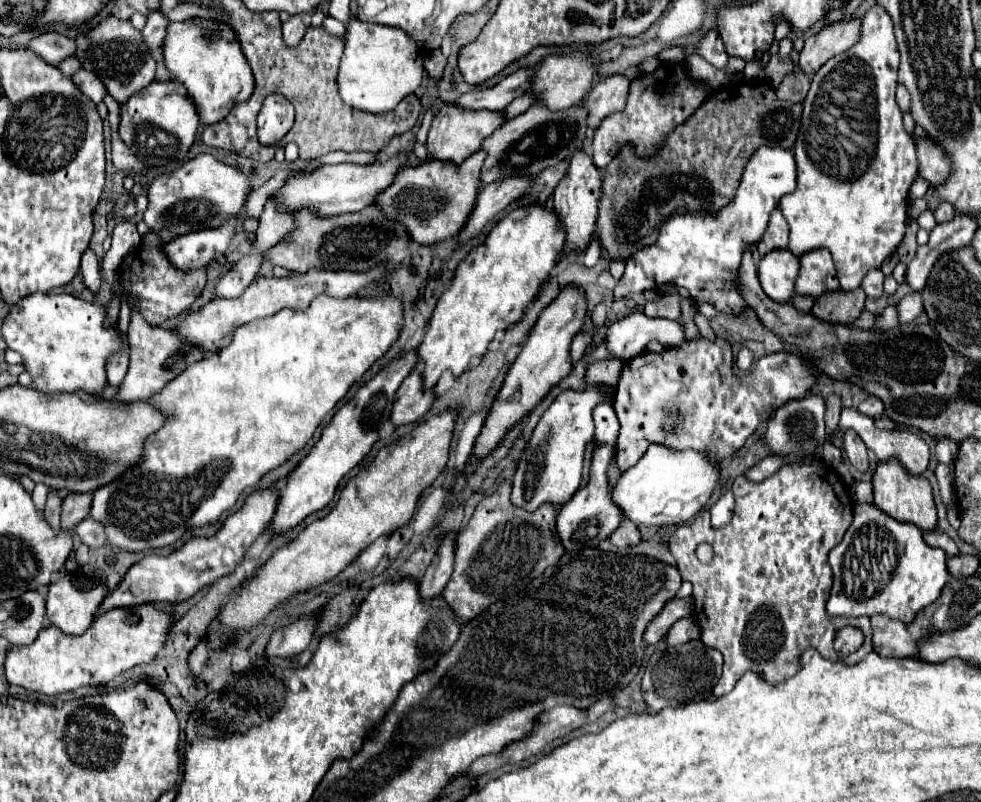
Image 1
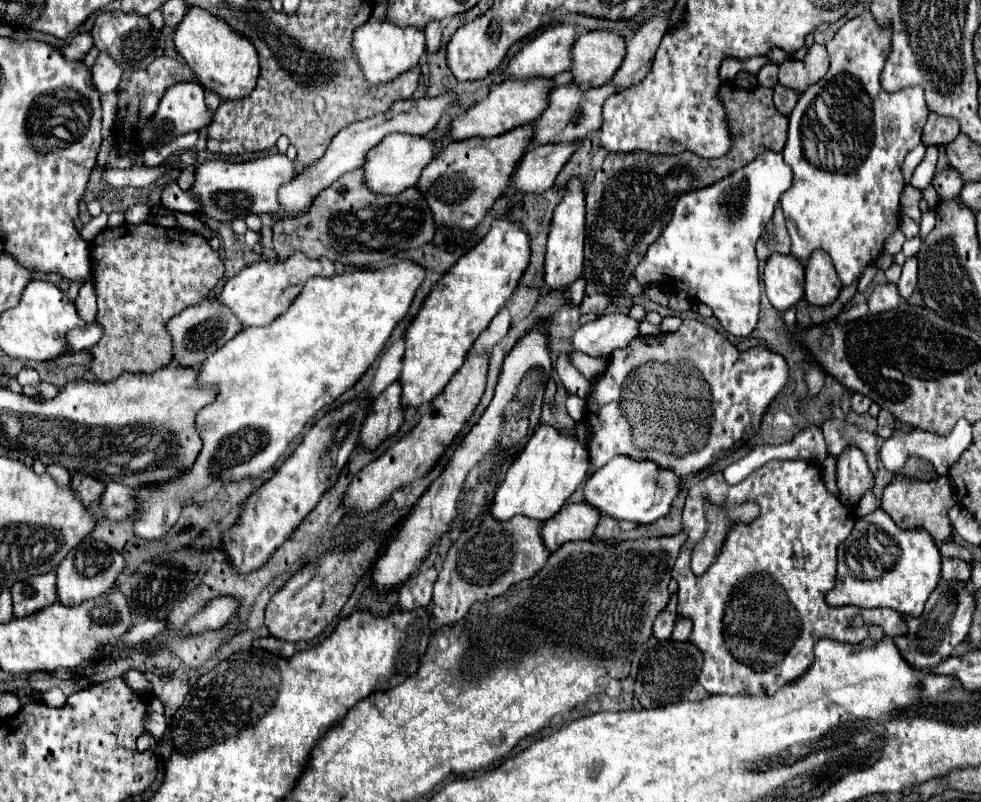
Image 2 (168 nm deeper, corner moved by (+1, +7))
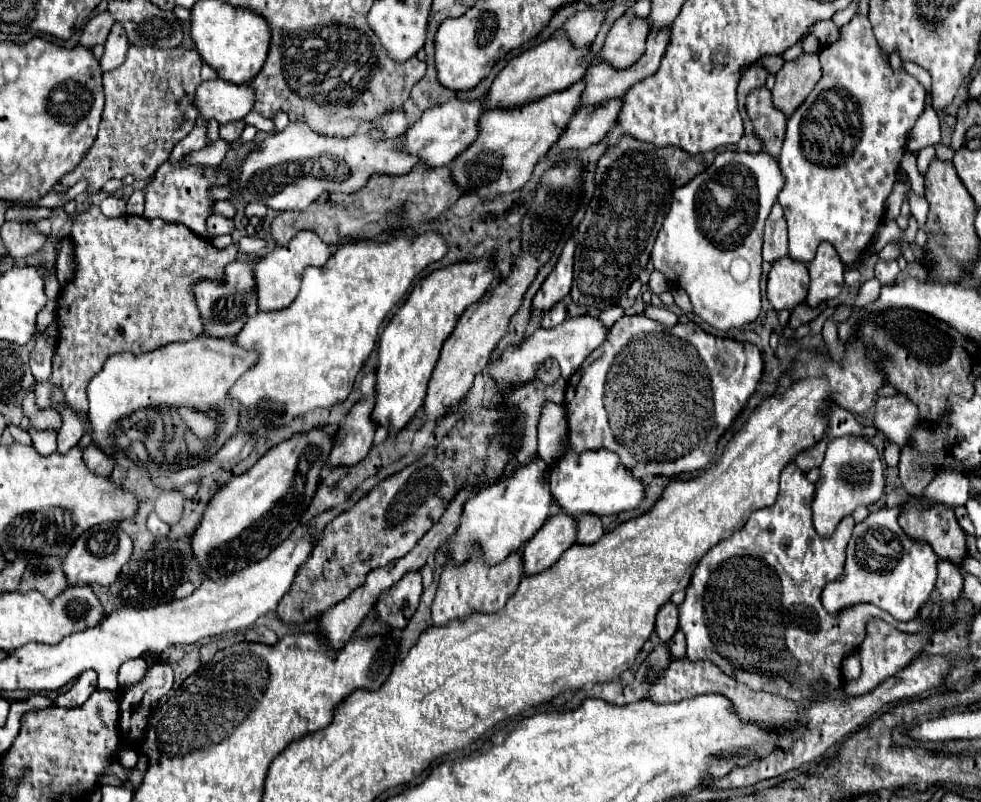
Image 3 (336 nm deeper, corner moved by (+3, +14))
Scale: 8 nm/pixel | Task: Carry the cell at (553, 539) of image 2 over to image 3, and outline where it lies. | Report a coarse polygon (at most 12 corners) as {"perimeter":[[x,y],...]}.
{"perimeter":[[547,519],[523,547],[525,575],[549,569],[575,543],[575,519]]}

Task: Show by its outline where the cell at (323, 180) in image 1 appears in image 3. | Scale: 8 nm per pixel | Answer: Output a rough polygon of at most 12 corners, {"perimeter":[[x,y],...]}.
{"perimeter":[[451,99],[407,129],[403,151],[449,165],[479,133],[483,101]]}

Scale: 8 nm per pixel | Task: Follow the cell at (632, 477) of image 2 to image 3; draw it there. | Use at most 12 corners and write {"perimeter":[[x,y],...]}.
{"perimeter":[[607,449],[549,467],[553,501],[599,517],[635,509],[643,485]]}

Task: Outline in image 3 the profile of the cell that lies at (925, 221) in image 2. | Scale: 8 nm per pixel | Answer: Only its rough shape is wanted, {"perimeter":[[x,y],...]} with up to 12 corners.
{"perimeter":[[909,195],[909,207],[919,225],[925,224],[929,210],[926,198]]}

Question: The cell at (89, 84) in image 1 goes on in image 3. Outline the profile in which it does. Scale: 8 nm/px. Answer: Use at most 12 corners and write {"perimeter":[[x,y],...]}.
{"perimeter":[[115,23],[101,57],[103,71],[125,61],[131,43],[123,25]]}

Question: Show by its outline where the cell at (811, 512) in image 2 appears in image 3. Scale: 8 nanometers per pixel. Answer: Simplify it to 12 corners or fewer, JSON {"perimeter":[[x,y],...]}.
{"perimeter":[[795,463],[775,505],[703,555],[679,605],[687,657],[815,701],[875,605],[821,605],[855,521],[811,523]]}

